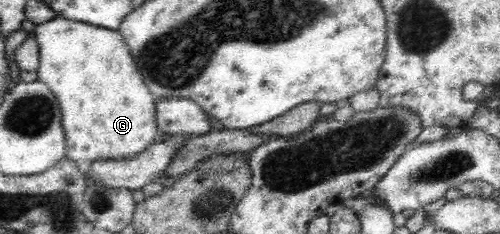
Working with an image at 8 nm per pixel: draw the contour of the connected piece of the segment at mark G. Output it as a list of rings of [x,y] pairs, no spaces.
[[[54,16],[52,20],[45,21],[44,24],[29,27],[36,35],[37,46],[40,47],[40,69],[38,70],[38,81],[48,86],[48,89],[54,94],[58,100],[61,124],[64,130],[65,137],[65,156],[74,162],[80,160],[109,160],[109,159],[124,159],[126,157],[137,156],[138,153],[144,152],[150,145],[156,141],[160,131],[157,128],[158,122],[156,121],[157,115],[157,100],[151,94],[149,87],[144,83],[143,77],[140,75],[138,68],[135,66],[134,57],[129,51],[128,45],[124,42],[119,31],[107,28],[100,28],[96,25],[84,24],[83,21],[72,21],[66,17]]]

